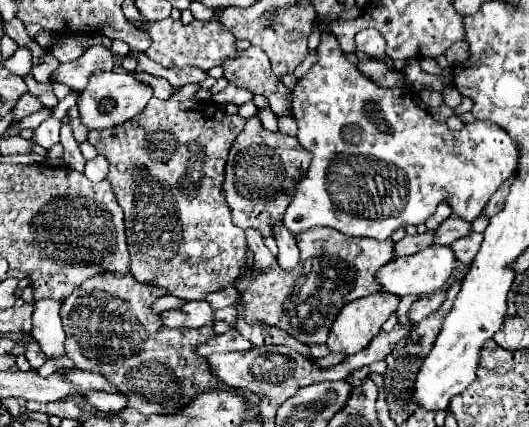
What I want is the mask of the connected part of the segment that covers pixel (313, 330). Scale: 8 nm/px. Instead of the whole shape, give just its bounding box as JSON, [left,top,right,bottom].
[242,228,394,344]

